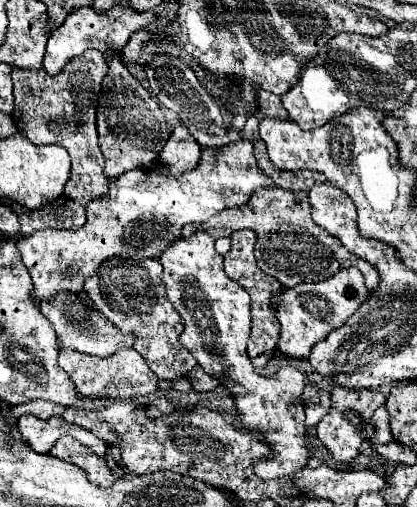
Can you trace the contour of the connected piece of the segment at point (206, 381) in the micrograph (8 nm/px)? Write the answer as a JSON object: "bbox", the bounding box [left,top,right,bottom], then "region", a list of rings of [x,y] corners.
{"bbox":[191,364,217,392],"region":[[[197,364],[195,366],[195,372],[193,372],[193,378],[191,378],[191,384],[197,392],[203,392],[203,390],[211,390],[217,386],[217,380],[213,380],[213,376],[205,374],[205,371]]]}

